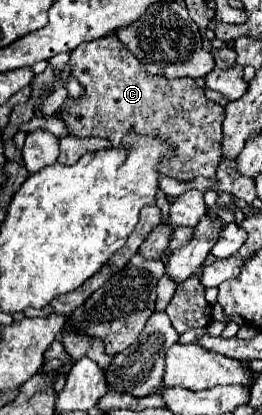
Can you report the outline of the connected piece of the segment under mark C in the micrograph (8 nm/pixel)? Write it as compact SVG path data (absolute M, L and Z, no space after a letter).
M115 33L99 37L95 41L87 41L71 51L71 75L81 83L83 93L79 99L67 97L65 103L59 109L61 119L65 121L67 129L75 137L103 137L109 139L111 145L121 147L121 139L125 133L135 131L143 135L157 135L161 139L167 139L175 149L177 155L175 159L163 161L159 165L159 171L167 177L175 177L177 181L191 181L195 177L209 177L215 179L215 167L219 165L221 159L221 141L223 141L223 117L225 117L225 107L209 101L203 93L203 89L197 87L197 83L189 77L183 79L167 79L163 75L149 75L145 67L131 55L123 43L117 39Z

